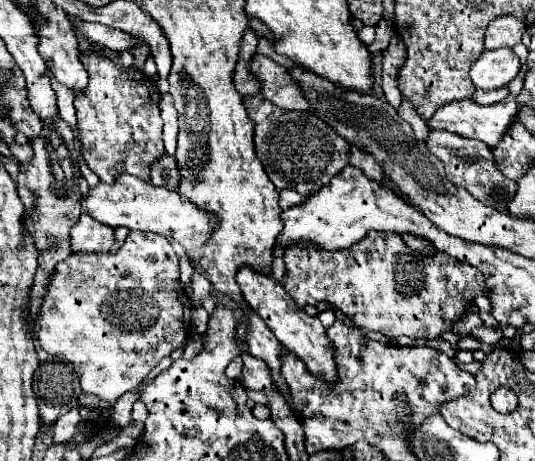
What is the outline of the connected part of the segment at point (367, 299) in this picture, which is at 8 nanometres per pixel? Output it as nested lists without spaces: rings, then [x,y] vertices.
[[[368,232],[368,234],[366,234],[360,242],[356,242],[354,246],[344,248],[344,250],[332,250],[332,252],[322,250],[320,246],[314,246],[314,244],[310,244],[310,242],[298,242],[298,244],[294,244],[294,246],[286,248],[284,260],[286,260],[286,274],[284,274],[282,286],[286,288],[286,292],[290,294],[290,298],[292,298],[300,308],[304,308],[304,306],[308,306],[308,304],[310,304],[310,306],[316,306],[316,304],[320,304],[320,302],[334,304],[334,306],[336,306],[340,312],[344,312],[358,328],[366,328],[368,332],[380,332],[380,334],[384,334],[384,336],[388,336],[388,338],[410,336],[410,338],[420,338],[420,340],[438,340],[440,334],[446,332],[446,330],[450,330],[452,324],[454,324],[454,320],[460,318],[460,316],[468,310],[468,306],[472,304],[474,296],[476,296],[476,294],[484,294],[484,288],[486,288],[486,286],[484,286],[482,272],[480,272],[478,268],[474,268],[474,266],[470,266],[470,264],[466,264],[466,262],[458,262],[458,260],[454,260],[454,258],[450,258],[448,254],[442,254],[442,252],[436,252],[434,258],[422,258],[420,254],[414,254],[414,252],[402,242],[402,238],[400,238],[398,234],[390,234],[390,232]]]

